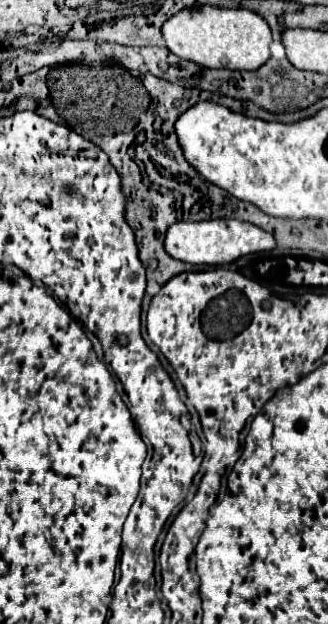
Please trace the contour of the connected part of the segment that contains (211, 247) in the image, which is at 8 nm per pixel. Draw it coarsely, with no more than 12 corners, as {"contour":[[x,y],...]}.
{"contour":[[238,219],[174,223],[166,251],[224,265],[270,251],[274,235]]}

